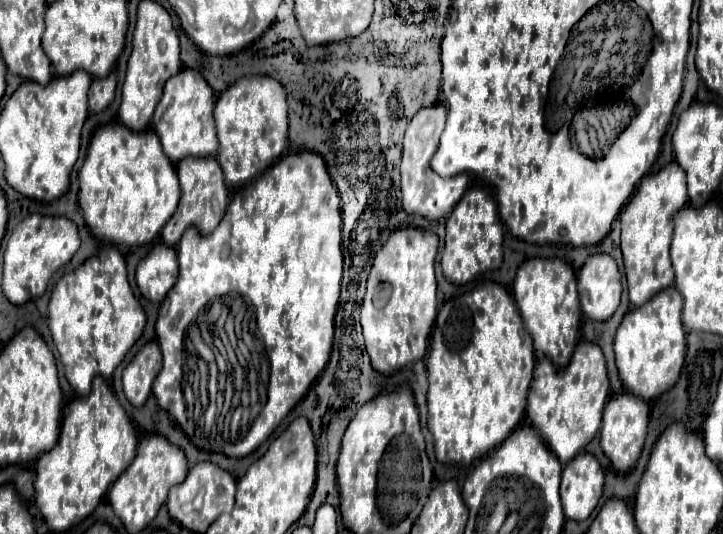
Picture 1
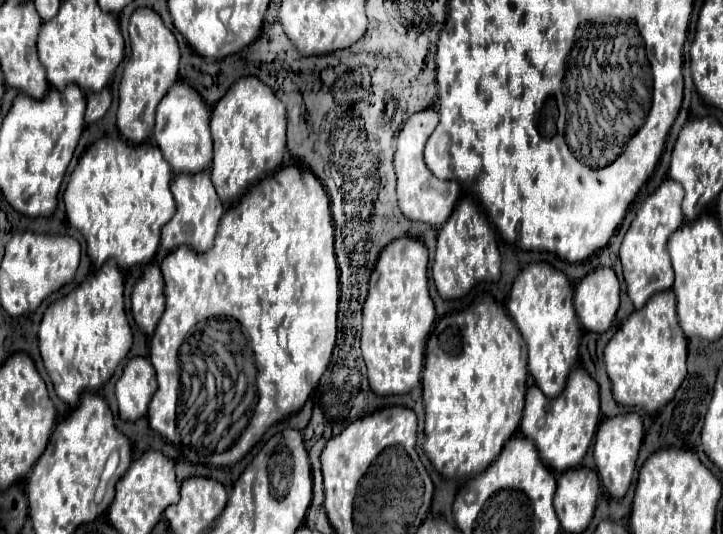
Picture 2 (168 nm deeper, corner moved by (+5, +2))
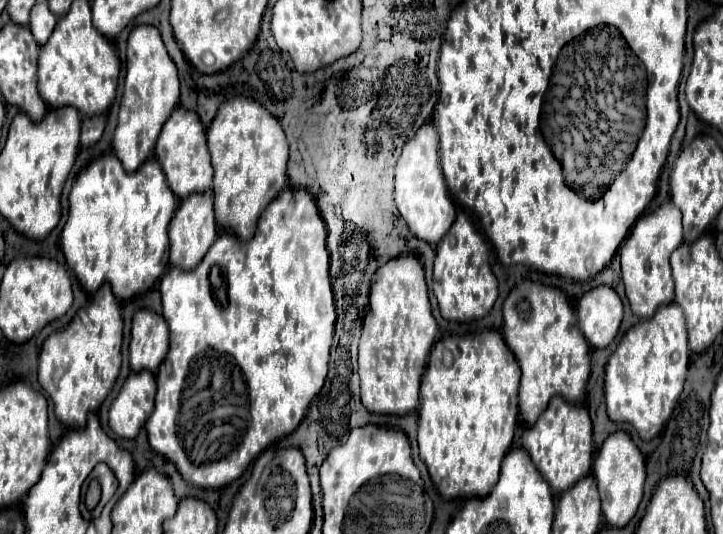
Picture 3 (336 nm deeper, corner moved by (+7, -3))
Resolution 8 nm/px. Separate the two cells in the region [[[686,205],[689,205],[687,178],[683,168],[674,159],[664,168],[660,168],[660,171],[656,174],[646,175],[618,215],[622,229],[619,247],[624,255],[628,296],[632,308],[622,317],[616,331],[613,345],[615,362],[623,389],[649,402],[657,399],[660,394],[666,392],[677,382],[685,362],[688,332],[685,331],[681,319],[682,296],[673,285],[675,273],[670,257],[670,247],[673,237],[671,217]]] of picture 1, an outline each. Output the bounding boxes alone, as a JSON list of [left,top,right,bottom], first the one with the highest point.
[[619,159,689,307],[614,286,687,402]]

